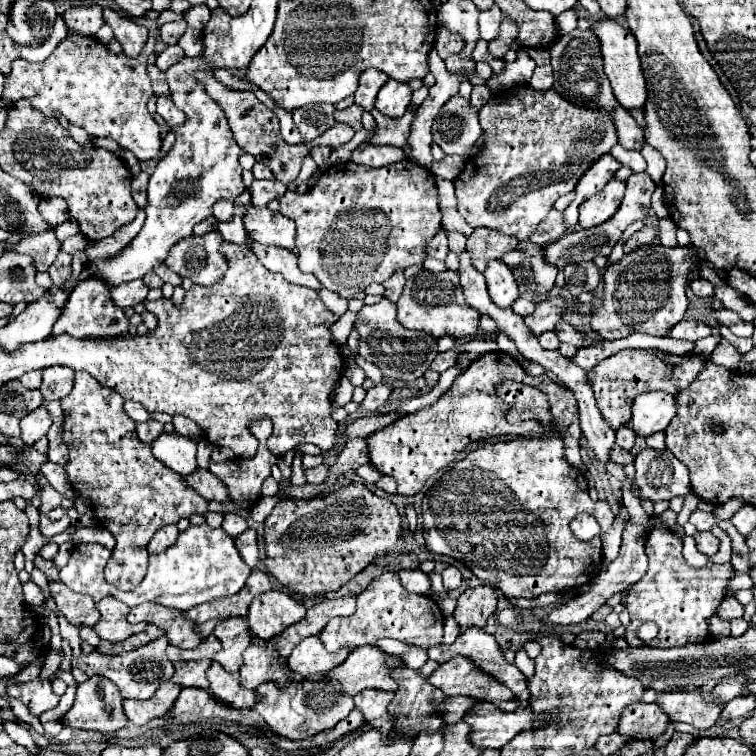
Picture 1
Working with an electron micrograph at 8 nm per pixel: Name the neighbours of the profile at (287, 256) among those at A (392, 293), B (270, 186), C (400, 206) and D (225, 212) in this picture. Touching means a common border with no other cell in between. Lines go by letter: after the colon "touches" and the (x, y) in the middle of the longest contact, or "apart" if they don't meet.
A: apart
B: apart
C: touches (304, 271)
D: apart

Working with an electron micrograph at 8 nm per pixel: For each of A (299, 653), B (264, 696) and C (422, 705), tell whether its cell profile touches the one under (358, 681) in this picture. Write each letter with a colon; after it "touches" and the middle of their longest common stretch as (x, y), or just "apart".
A: touches (340, 663)
B: touches (340, 687)
C: touches (394, 678)

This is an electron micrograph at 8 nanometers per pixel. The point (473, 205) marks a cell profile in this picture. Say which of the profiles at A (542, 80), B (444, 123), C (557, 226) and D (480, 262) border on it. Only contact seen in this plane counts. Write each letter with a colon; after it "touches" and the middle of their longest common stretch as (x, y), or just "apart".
A: touches (538, 89)
B: touches (480, 123)
C: touches (539, 224)
D: touches (499, 231)

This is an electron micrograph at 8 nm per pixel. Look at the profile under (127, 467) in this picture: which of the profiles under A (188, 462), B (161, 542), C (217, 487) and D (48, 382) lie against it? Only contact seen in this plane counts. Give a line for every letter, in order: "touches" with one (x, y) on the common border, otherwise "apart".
A: touches (164, 463)
B: touches (155, 532)
C: touches (194, 489)
D: touches (71, 388)

